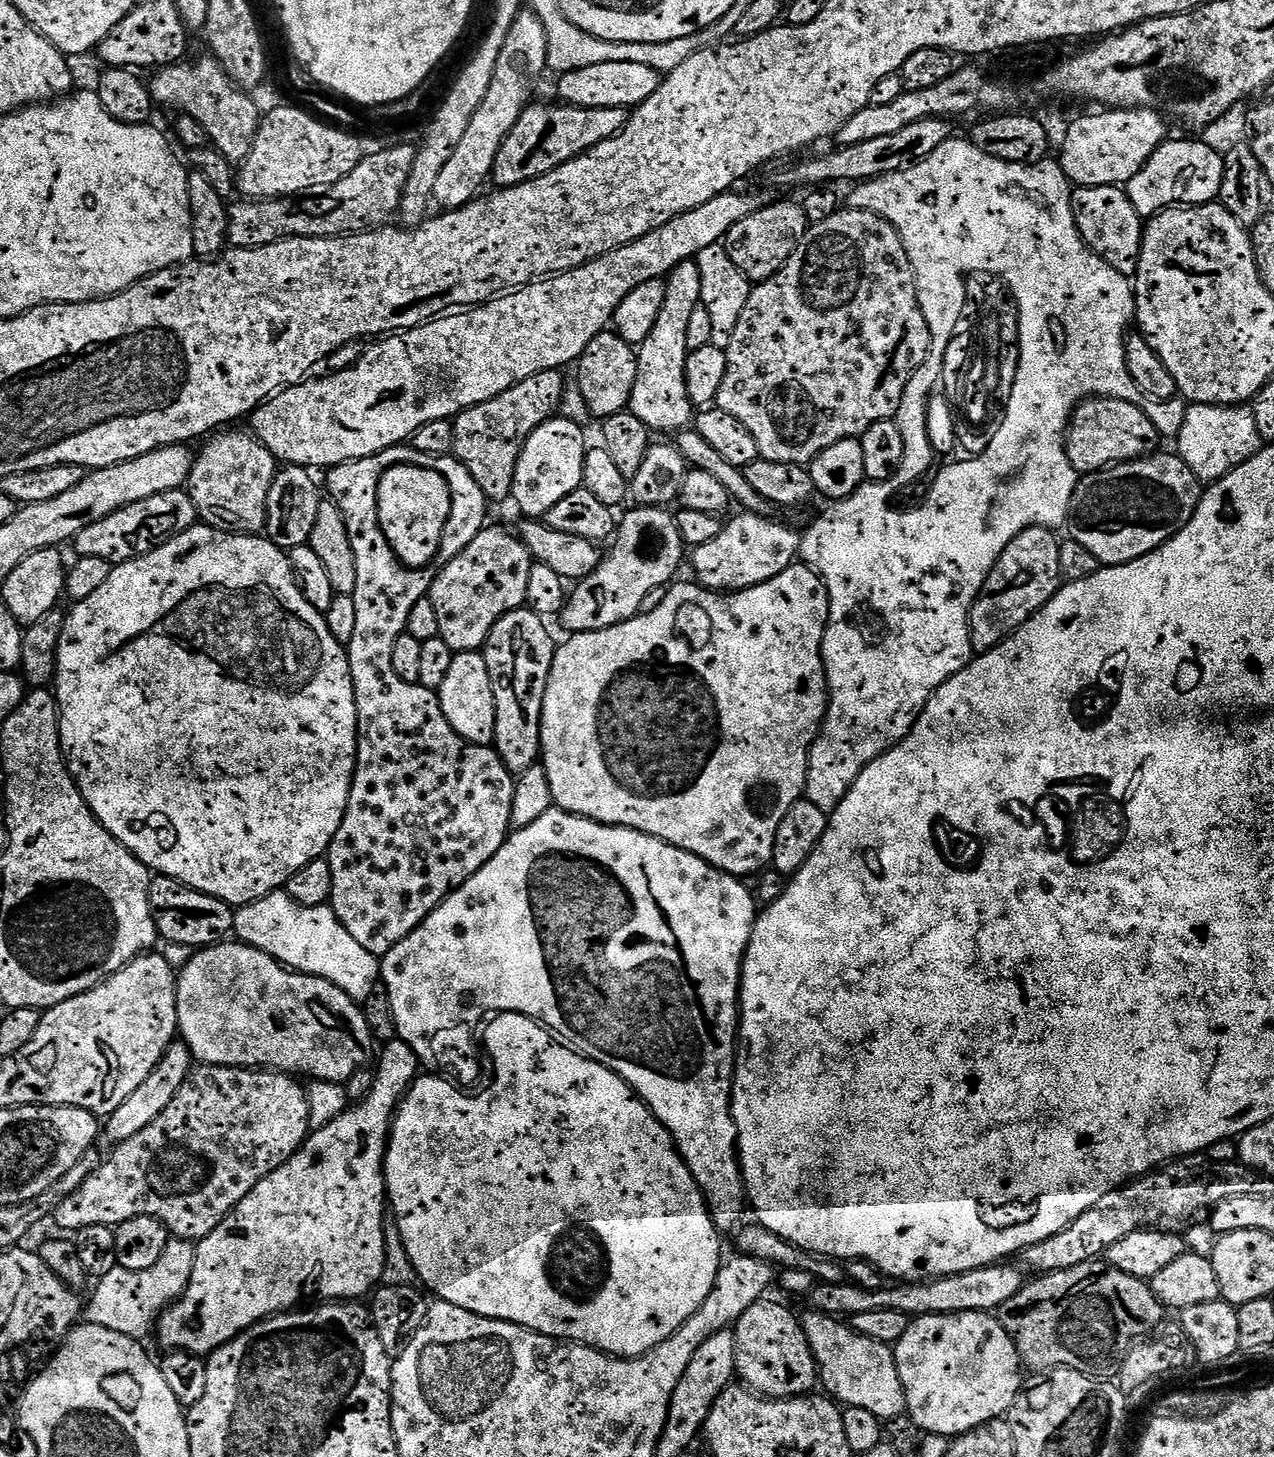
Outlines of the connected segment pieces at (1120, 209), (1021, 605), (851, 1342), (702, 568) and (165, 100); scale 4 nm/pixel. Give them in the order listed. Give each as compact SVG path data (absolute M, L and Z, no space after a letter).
M1110 186L1073 187L1072 213L1076 226L1086 246L1100 259L1118 270L1118 274L1135 277L1144 241L1145 221L1138 214L1132 197L1123 187Z
M1027 528L1002 550L998 562L990 570L984 588L972 604L970 627L972 646L977 653L989 652L1017 628L1022 627L1044 603L1062 587L1059 550L1061 541L1050 528Z
M808 1310L802 1316L804 1333L816 1359L818 1380L822 1388L824 1384L823 1391L841 1405L866 1410L881 1422L889 1422L897 1416L905 1415L904 1391L898 1378L893 1349L880 1340L863 1336L842 1321L843 1319L815 1310Z
M745 511L740 515L744 516L736 516L721 527L718 538L710 538L710 542L691 553L690 564L692 560L695 579L714 592L740 592L743 588L770 582L770 578L782 574L782 570L793 564L800 551L801 537L795 536L786 525L755 512Z
M205 54L201 60L188 63L169 64L167 68L159 69L153 75L156 76L150 80L153 101L157 105L165 104L168 108L180 108L176 110L202 125L216 152L233 165L243 164L254 146L262 111L260 112L259 106L248 97L251 95L245 89L232 83L215 56Z

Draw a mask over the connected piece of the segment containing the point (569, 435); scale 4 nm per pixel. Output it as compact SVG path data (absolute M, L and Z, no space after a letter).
M553 418L545 422L542 426L538 426L538 430L534 430L534 434L530 434L530 438L524 443L520 450L518 458L518 466L514 470L514 482L512 483L511 499L516 500L516 504L525 513L528 518L544 518L548 512L558 502L562 502L562 498L566 498L566 494L575 492L584 482L584 453L586 451L586 443L584 444L584 432L572 420L560 420L561 418Z

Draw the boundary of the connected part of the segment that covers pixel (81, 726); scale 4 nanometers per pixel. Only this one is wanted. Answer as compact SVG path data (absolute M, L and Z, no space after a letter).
M200 522L195 528L165 540L153 552L137 556L134 560L127 560L125 564L115 565L110 578L106 578L106 582L102 582L102 586L98 586L98 590L94 590L94 594L90 594L90 598L77 600L71 607L72 613L69 611L64 617L62 638L58 642L58 650L56 651L54 695L56 707L60 710L60 750L64 753L64 764L74 778L82 798L88 803L90 810L98 818L98 822L118 843L126 846L126 850L133 852L147 866L149 872L169 876L171 880L176 880L178 883L186 885L187 888L193 888L202 894L213 896L233 906L249 904L266 894L281 891L287 885L288 880L294 878L294 874L298 874L298 870L302 870L302 866L321 859L327 853L329 846L332 845L334 834L338 834L338 826L342 826L342 818L346 814L348 795L352 785L352 775L356 769L358 737L356 734L354 682L350 674L350 662L345 645L339 644L334 638L334 634L330 634L325 613L314 610L314 606L310 606L310 602L306 602L300 585L296 582L296 576L292 573L288 553L285 549L273 544L271 540L260 534L223 532L220 528L210 528L207 524Z

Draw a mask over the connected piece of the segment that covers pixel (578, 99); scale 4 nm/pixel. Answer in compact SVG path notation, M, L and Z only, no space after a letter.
M606 62L593 64L559 75L557 96L563 103L577 108L590 109L633 109L650 98L657 90L662 74L645 63L638 62Z

